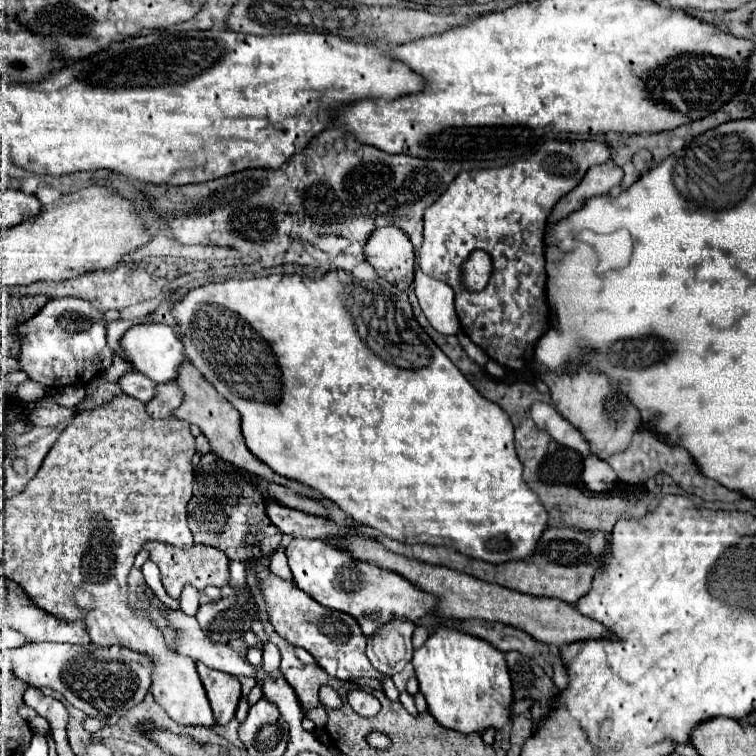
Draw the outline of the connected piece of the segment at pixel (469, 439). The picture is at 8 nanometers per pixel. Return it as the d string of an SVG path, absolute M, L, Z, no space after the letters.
M327 273L321 279L309 279L301 275L229 279L225 283L209 283L189 291L185 299L173 307L173 317L179 321L187 359L241 413L241 431L249 451L267 463L275 473L317 489L357 523L379 529L387 537L405 545L421 543L453 547L461 555L487 563L527 559L537 549L537 539L547 529L549 513L545 511L539 495L535 495L523 479L523 463L513 447L513 425L509 415L497 403L491 403L479 391L475 391L475 387L439 351L433 339L415 321L411 305L383 289L379 283L353 281L341 273Z

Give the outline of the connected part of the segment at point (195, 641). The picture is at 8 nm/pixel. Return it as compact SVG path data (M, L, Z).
M165 609L165 613L169 617L171 627L177 629L177 639L175 639L177 653L187 655L193 661L201 661L211 669L221 669L221 671L235 675L235 677L247 675L247 677L257 679L259 667L249 665L227 643L213 643L201 631L195 617L189 617L183 611L173 611L173 609Z

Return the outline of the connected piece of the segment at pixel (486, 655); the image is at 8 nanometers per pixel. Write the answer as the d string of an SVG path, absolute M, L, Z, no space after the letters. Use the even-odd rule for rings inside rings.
M437 627L431 631L429 639L415 649L413 667L429 713L443 727L461 733L481 733L487 727L501 729L509 721L509 705L513 701L509 669L505 655L491 643L465 631Z

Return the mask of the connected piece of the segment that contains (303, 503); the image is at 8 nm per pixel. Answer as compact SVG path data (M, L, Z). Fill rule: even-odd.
M267 483L265 487L265 495L269 499L273 499L275 503L281 503L283 507L291 507L291 509L297 509L297 511L305 511L309 515L327 515L327 511L321 507L321 503L317 503L315 499L309 499L309 497L303 497L283 485L275 485L275 483Z

